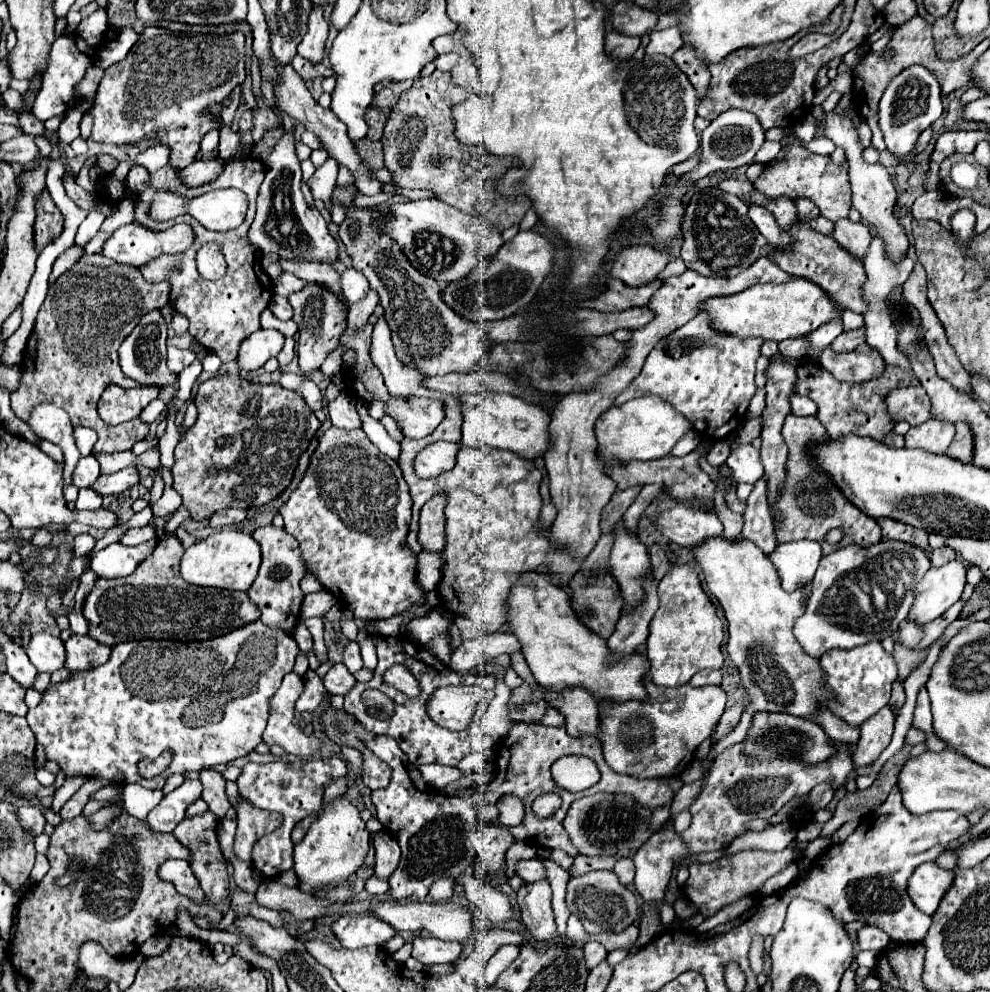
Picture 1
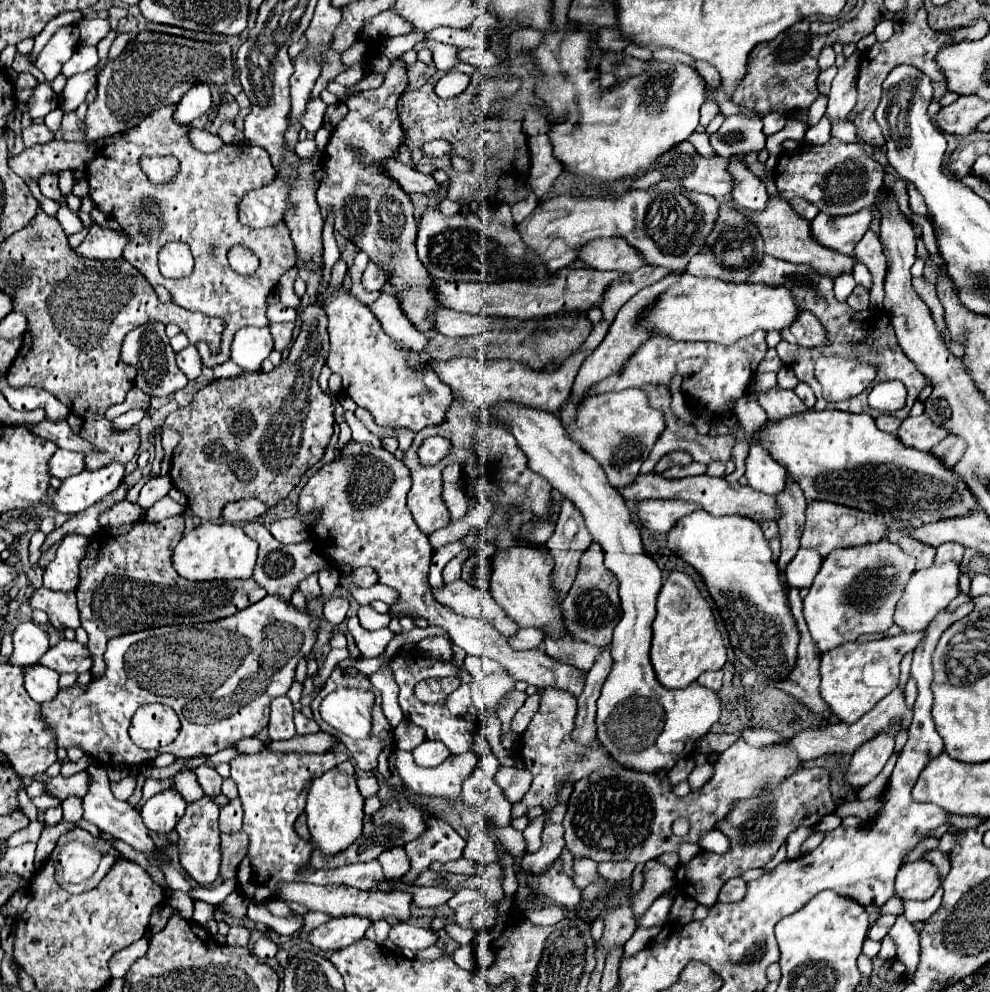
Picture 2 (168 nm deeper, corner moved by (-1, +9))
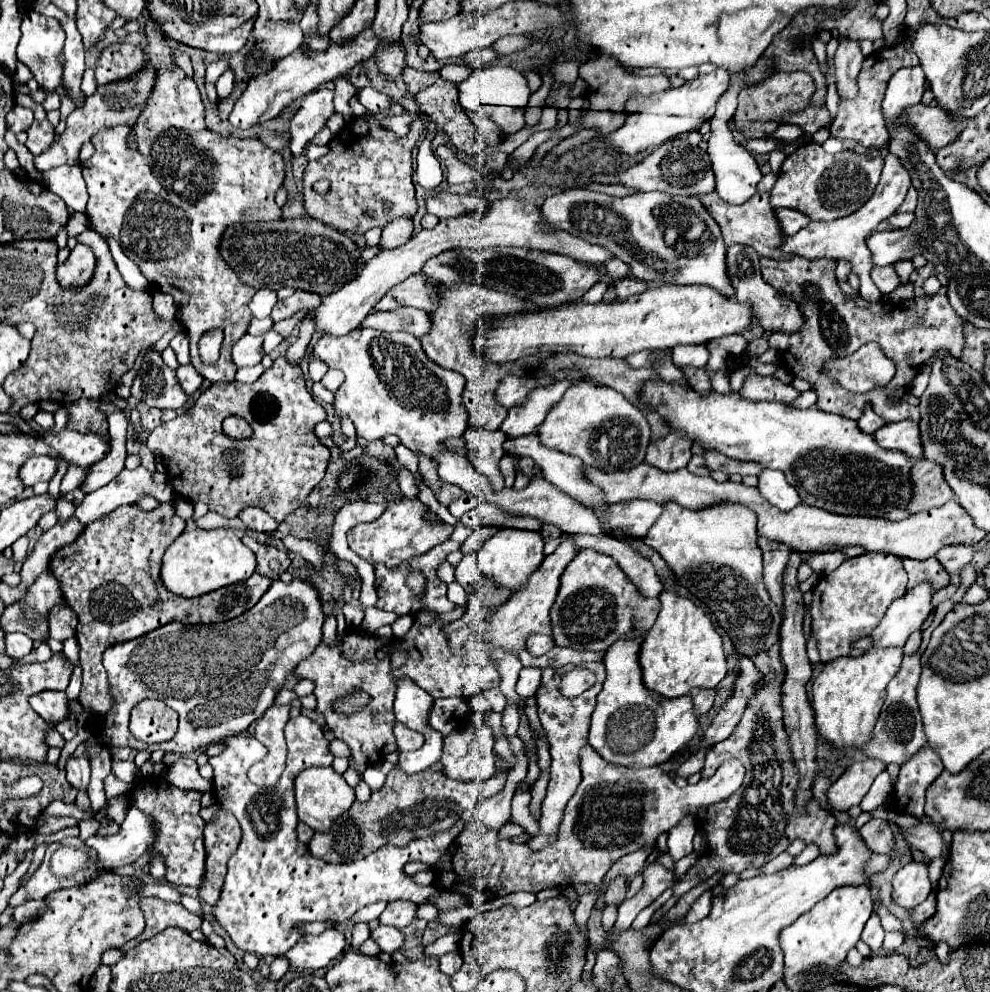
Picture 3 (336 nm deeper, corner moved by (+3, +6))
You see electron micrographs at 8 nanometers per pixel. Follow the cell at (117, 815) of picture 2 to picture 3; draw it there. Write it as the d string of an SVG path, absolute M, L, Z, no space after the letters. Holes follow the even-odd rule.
M69 757L69 759L67 759L67 765L65 765L65 771L67 771L69 783L71 783L77 791L87 791L89 781L91 781L91 767L89 767L87 757L81 757L81 759Z

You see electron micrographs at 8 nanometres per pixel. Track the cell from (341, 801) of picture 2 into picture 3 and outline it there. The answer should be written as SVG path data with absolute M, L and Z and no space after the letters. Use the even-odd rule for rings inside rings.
M311 767L301 771L295 779L295 797L299 821L309 825L313 831L327 833L329 829L333 829L333 821L337 821L337 817L347 813L349 805L353 805L355 791L339 773L333 771L333 767Z

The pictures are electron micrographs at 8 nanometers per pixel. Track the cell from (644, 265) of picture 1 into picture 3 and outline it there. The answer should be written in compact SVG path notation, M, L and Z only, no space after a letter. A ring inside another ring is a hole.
M497 199L487 205L487 211L483 215L461 215L461 217L451 217L445 221L439 221L433 229L423 229L415 237L411 237L409 243L383 251L377 257L373 257L361 271L357 279L341 287L339 291L327 295L323 303L313 311L317 327L323 333L331 335L345 335L361 321L367 317L369 311L373 311L375 301L379 301L385 295L385 289L391 289L397 285L397 281L405 281L405 277L411 277L419 273L425 265L427 259L433 255L447 251L447 249L483 249L483 247L501 247L501 245L511 245L511 247L529 247L529 249L539 249L539 251L551 251L557 255L571 257L579 263L587 265L603 265L613 257L609 251L601 249L601 245L591 245L587 241L581 241L579 237L573 237L569 233L553 231L553 229L539 229L539 207L527 201L517 201L517 199Z

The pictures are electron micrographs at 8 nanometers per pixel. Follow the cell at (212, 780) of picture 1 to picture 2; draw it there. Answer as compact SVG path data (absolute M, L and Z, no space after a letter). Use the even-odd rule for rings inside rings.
M199 766L199 768L195 770L195 776L197 776L197 782L199 782L199 786L203 788L203 792L205 792L207 796L215 798L215 796L221 794L221 782L223 782L223 778L221 778L213 768L209 768L209 766Z

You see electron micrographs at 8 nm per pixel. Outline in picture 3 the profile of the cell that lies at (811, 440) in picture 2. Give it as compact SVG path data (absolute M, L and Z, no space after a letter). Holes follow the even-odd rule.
M647 381L643 387L643 399L649 407L661 413L661 417L673 427L683 429L687 437L693 441L701 441L705 449L717 449L727 457L739 461L755 461L767 469L779 469L785 473L789 485L793 485L803 499L803 503L825 509L829 513L841 515L867 515L867 517L883 517L891 509L907 509L913 499L913 481L911 481L911 459L905 453L887 451L873 441L873 435L863 433L857 421L849 421L847 417L829 415L821 409L795 409L783 403L767 403L767 401L747 401L737 393L719 395L711 391L709 395L701 395L693 389L685 389L679 385L669 385L665 381Z

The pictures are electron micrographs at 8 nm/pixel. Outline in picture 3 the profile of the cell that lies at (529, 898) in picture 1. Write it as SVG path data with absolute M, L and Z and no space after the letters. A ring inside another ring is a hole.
M599 661L599 663L585 663L583 665L585 669L593 671L597 681L593 687L589 687L585 693L581 693L579 697L565 697L559 693L559 683L561 683L561 677L563 673L567 673L569 669L561 667L555 671L555 677L539 687L535 699L537 699L537 707L539 707L539 719L541 719L541 727L545 729L547 733L547 741L549 741L549 753L551 753L551 779L549 779L549 785L547 785L547 797L543 801L543 815L541 815L541 835L539 837L533 837L527 845L533 847L533 851L539 851L541 847L545 845L551 845L551 841L557 839L557 825L561 823L561 817L563 817L563 809L567 805L567 801L571 799L571 795L575 793L579 781L581 781L581 769L579 769L579 749L585 745L585 739L587 739L587 733L589 733L589 719L591 719L591 713L595 709L595 697L597 693L601 691L603 687L603 681L605 681L605 665Z

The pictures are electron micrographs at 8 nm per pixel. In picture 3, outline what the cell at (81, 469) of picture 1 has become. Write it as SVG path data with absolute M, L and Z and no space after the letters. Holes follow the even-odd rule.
M31 457L23 467L21 467L21 479L25 485L33 487L39 481L51 481L57 473L57 461L53 457Z

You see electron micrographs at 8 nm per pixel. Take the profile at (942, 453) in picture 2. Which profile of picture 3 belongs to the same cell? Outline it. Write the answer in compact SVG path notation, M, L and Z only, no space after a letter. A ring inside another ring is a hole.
M925 457L917 459L911 469L911 479L915 483L915 497L907 507L909 513L941 507L943 503L953 499L953 491L945 481L943 469L935 461L925 461Z

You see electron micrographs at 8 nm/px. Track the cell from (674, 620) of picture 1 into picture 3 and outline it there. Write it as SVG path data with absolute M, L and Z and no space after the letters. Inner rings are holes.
M663 591L659 601L659 617L645 635L639 653L645 687L669 699L687 695L691 687L717 687L717 683L725 677L727 667L721 635L713 629L711 619L699 611L693 601L679 597L673 591Z

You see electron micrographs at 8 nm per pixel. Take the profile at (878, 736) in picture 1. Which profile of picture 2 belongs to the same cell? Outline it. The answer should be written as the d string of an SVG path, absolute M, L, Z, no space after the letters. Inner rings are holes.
M879 734L877 738L857 748L845 772L845 782L849 784L849 790L859 790L867 786L875 776L879 776L891 754L893 754L893 738L885 734Z

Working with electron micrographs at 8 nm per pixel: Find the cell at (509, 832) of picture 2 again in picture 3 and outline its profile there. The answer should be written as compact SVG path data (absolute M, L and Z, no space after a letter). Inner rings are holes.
M503 791L493 797L483 799L475 809L475 821L479 819L485 827L501 831L501 827L511 819L511 803L507 803Z

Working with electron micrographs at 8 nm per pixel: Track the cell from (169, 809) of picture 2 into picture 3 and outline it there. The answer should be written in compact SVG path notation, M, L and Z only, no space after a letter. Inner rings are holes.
M129 807L119 833L109 837L93 835L85 843L97 851L101 865L115 869L139 859L153 843L153 837L157 837L157 823L153 817L147 817L147 813L141 813L137 807Z

